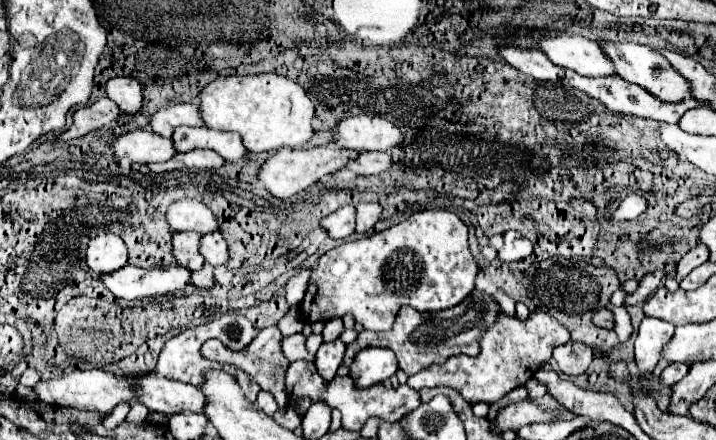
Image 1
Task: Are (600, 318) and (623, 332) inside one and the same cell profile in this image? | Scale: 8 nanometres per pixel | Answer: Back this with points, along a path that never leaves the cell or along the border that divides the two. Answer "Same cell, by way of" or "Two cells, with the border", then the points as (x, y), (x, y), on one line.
Two cells, with the border (607, 307), (607, 309), (610, 309), (612, 311), (614, 317), (614, 327), (612, 330)

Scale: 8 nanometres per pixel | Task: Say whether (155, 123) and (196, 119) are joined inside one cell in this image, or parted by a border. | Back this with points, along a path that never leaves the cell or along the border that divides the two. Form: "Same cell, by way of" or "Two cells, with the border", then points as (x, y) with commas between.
Same cell, by way of (159, 120)

